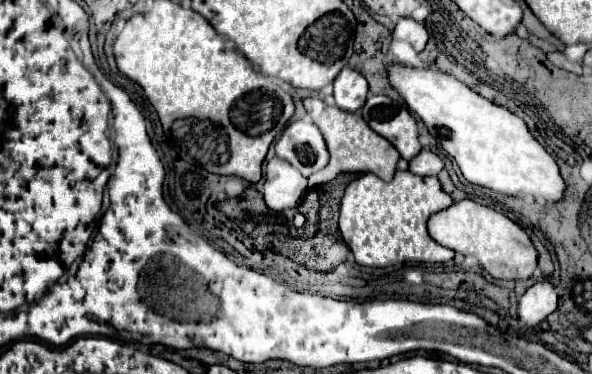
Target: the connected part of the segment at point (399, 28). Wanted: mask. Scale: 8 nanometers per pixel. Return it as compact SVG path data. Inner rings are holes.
M403 16L403 18L397 20L393 36L399 38L399 40L409 42L417 52L421 52L425 48L427 38L429 38L427 28L423 24L419 24L419 22L415 22L413 18L407 18L407 16Z

